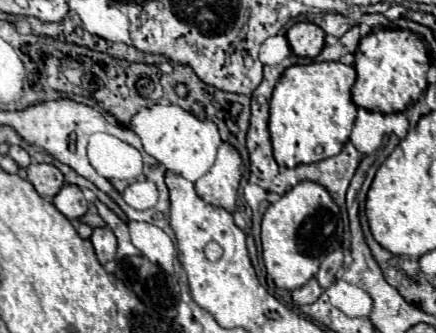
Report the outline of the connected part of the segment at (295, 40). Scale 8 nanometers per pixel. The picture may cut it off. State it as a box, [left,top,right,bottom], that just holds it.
[285,22,325,58]

